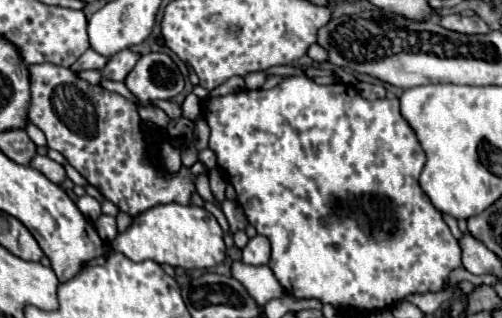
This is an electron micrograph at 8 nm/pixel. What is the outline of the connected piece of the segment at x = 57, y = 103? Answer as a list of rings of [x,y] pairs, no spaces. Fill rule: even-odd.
[[[52,63],[30,65],[30,77],[30,121],[44,131],[48,147],[60,151],[66,161],[120,211],[136,217],[160,203],[190,205],[196,191],[194,181],[198,175],[206,175],[208,169],[196,161],[192,167],[182,165],[178,173],[166,171],[154,155],[154,149],[166,135],[146,131],[132,101],[100,85],[90,85],[70,69],[54,67]]]

